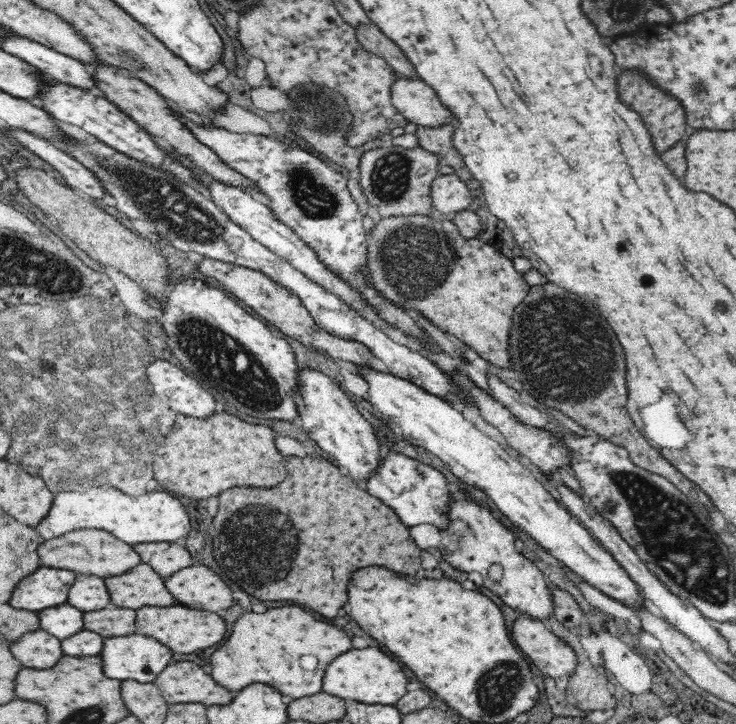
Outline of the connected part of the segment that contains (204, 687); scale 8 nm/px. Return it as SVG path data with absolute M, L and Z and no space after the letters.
M176 662L170 664L158 678L156 684L170 704L178 702L200 702L206 706L212 704L230 704L232 694L224 686L216 684L212 676L204 674L202 668L194 662Z

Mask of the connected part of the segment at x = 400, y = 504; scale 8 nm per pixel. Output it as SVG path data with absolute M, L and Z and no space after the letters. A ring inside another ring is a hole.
M392 450L386 451L378 468L366 482L368 492L382 498L390 508L396 510L400 520L408 526L432 524L438 530L447 527L449 508L448 481L437 469L420 459L412 459Z

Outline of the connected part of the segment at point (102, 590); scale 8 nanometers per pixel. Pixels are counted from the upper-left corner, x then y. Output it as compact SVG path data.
M82 574L76 576L76 582L68 594L68 604L76 606L82 612L90 612L90 610L100 610L108 606L108 602L110 602L110 596L102 578L82 576Z

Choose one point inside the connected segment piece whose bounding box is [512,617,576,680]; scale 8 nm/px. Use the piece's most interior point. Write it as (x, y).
(552, 655)

